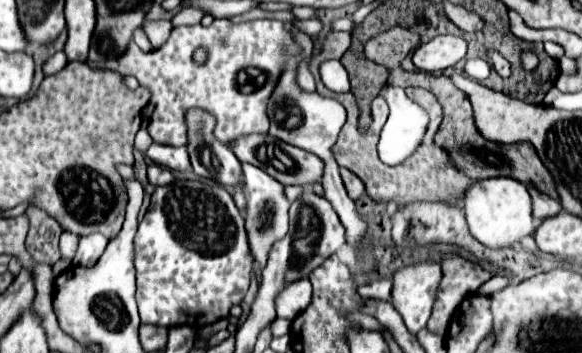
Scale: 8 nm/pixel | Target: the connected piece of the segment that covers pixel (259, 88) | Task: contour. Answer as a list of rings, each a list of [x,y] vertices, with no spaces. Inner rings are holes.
[[[213,20],[209,26],[177,26],[171,30],[169,40],[151,52],[141,52],[139,46],[131,40],[125,54],[115,60],[107,62],[87,62],[95,70],[113,70],[119,74],[135,74],[141,86],[149,86],[151,90],[151,102],[155,104],[155,112],[151,116],[151,126],[147,126],[149,136],[157,144],[169,144],[169,146],[187,146],[187,122],[185,114],[191,108],[201,108],[207,110],[215,120],[215,138],[221,140],[223,144],[229,144],[235,140],[235,136],[243,134],[267,134],[269,130],[269,118],[267,118],[267,96],[271,96],[271,90],[275,86],[275,80],[279,80],[283,72],[283,62],[287,56],[297,54],[299,46],[293,44],[291,32],[287,26],[279,20],[253,20],[253,22],[241,22],[241,24],[231,24],[229,20]],[[197,48],[207,50],[207,58],[203,64],[197,64],[193,60],[193,54]],[[251,70],[247,80],[251,80],[251,86],[247,92],[243,92],[243,86],[239,86],[239,74]]]

